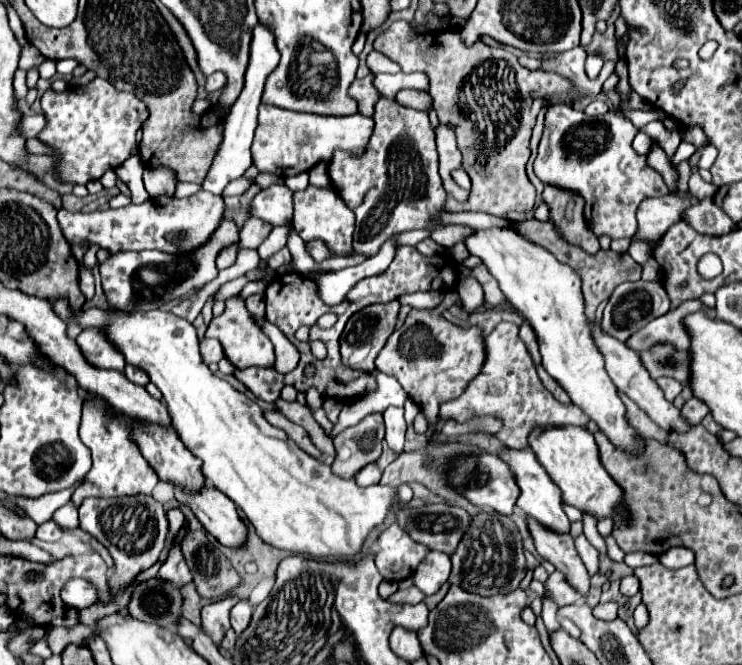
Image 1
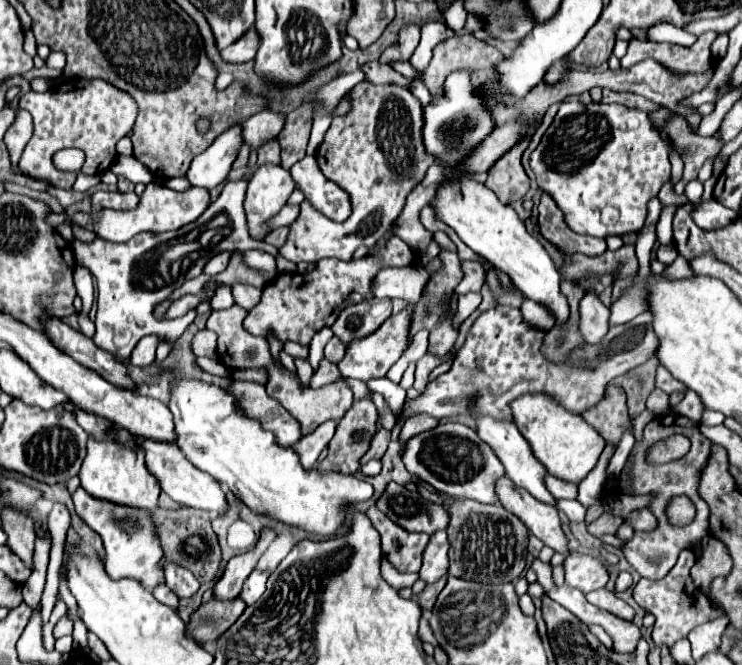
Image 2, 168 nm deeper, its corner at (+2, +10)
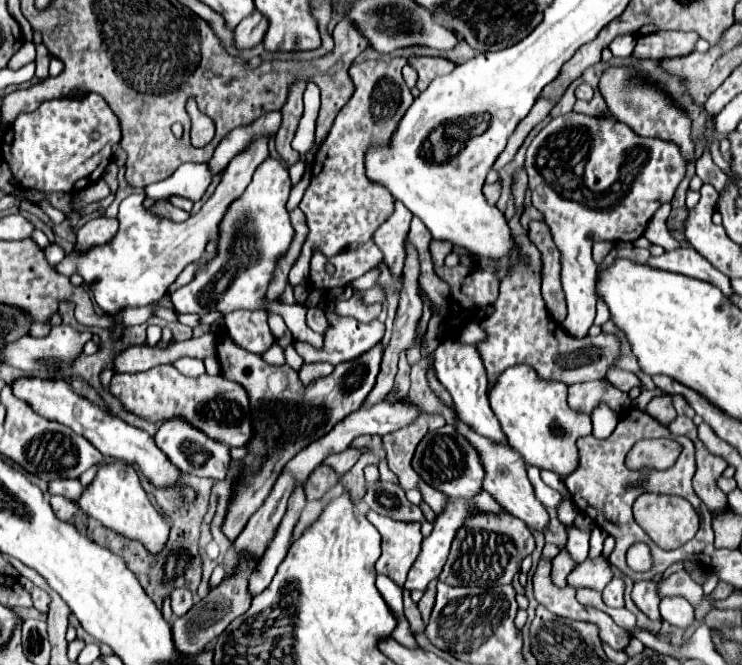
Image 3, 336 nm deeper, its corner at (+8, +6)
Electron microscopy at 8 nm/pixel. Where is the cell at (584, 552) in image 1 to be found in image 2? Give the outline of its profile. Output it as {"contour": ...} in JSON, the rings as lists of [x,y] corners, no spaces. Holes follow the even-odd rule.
{"contour":[[[556,500],[556,506],[570,518],[570,522],[582,522],[582,518],[586,516],[586,510],[588,510],[586,506],[582,506],[576,500]]]}

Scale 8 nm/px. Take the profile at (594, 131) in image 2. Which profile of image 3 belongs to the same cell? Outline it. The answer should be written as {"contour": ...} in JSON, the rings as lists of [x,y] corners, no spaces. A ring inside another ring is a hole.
{"contour":[[[578,112],[552,118],[552,122],[538,132],[526,152],[528,188],[532,192],[532,204],[542,212],[546,224],[552,230],[554,242],[562,254],[562,288],[566,294],[568,316],[562,328],[574,336],[584,338],[594,324],[596,316],[596,264],[592,260],[592,244],[600,240],[608,242],[634,242],[638,240],[660,204],[670,202],[674,190],[686,176],[684,154],[674,142],[662,142],[660,138],[640,138],[632,134],[628,126],[616,122],[616,118],[598,118]]]}

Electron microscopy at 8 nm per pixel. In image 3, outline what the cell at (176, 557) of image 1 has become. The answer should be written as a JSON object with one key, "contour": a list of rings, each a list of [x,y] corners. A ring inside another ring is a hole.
{"contour":[[[180,588],[180,590],[172,590],[170,594],[170,600],[172,600],[172,612],[176,616],[182,616],[186,614],[190,608],[192,608],[192,592],[188,588]]]}

